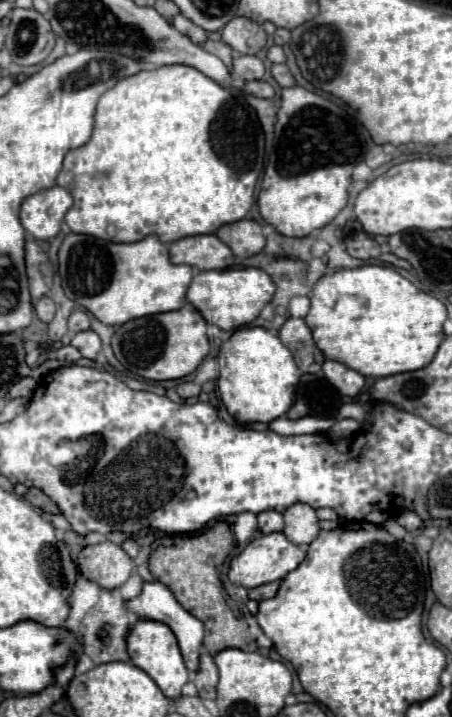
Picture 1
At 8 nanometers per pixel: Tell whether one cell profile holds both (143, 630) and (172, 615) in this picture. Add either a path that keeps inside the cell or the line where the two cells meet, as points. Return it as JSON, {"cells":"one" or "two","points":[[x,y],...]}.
{"cells":"two","points":[[139,618],[160,621],[160,623],[165,623],[170,627],[172,633],[176,636],[184,663],[191,674]]}

